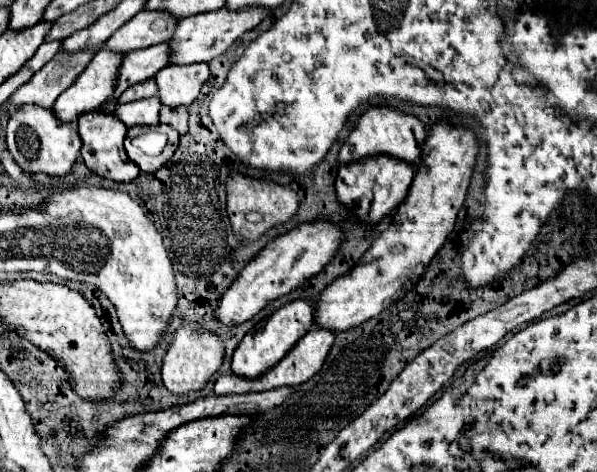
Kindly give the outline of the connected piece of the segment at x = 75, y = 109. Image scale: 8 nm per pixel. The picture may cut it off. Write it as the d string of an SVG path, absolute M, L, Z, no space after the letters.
M101 49L93 59L91 63L85 67L85 71L75 79L75 83L63 91L59 95L59 99L55 101L53 109L55 109L55 115L61 119L61 121L67 121L71 123L73 119L77 119L81 113L85 111L95 111L99 109L99 105L107 99L111 99L111 93L115 91L115 81L119 77L119 65L123 63L123 55L111 51L111 49Z

